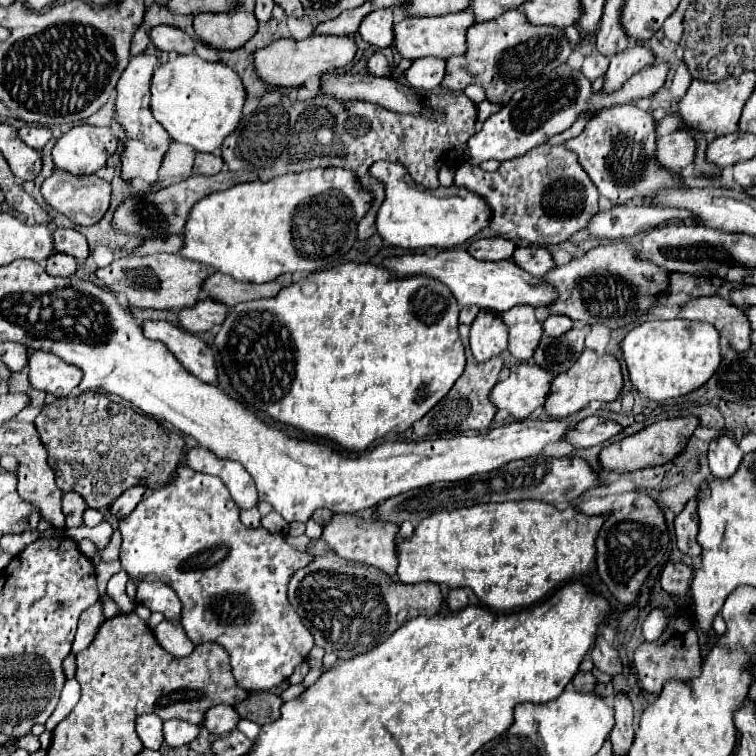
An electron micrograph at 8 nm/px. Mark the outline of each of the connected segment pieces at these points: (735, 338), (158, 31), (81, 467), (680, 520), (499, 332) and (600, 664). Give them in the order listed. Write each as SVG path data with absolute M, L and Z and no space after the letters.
M699 297L683 305L681 319L689 321L707 321L711 323L721 337L727 337L735 351L747 351L751 345L751 329L749 319L741 309L737 309L731 301L721 297Z
M157 25L149 31L151 41L161 51L175 51L175 53L193 53L207 61L221 61L219 51L205 45L201 39L191 39L187 33L183 33L177 27L171 25Z
M95 391L57 399L55 405L63 413L61 419L49 421L41 411L35 417L35 427L49 453L57 487L63 493L79 493L87 507L105 511L125 489L133 485L157 489L165 485L167 473L175 473L185 441L177 431L161 427L153 417L111 403L107 395Z
M691 499L685 509L675 517L675 535L677 535L677 547L681 553L689 557L699 557L701 547L697 543L697 529L699 529L699 517L697 517L697 501Z
M481 311L471 325L469 341L471 341L471 351L477 361L487 361L499 355L501 351L505 351L507 339L509 339L509 333L499 313Z
M603 637L597 639L597 643L589 655L591 655L591 659L599 671L603 671L611 677L623 673L623 665L621 665L621 659L617 655L617 649L613 649Z

